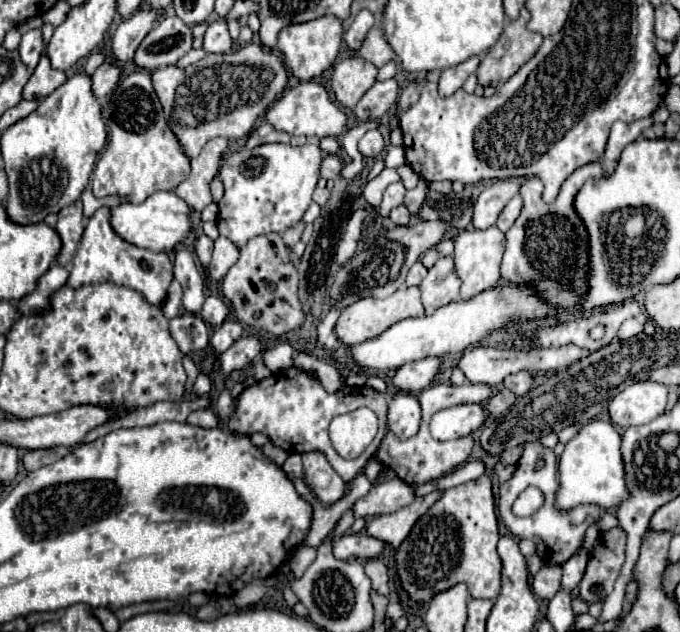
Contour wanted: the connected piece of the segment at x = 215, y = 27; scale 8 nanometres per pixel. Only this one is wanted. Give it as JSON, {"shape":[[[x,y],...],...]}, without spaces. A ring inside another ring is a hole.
{"shape":[[[216,19],[214,23],[208,25],[204,33],[202,49],[206,53],[226,53],[232,49],[232,39],[230,39],[228,25],[224,23],[224,19]]]}

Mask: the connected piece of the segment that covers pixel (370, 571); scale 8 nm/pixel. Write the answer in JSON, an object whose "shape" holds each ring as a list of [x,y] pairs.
{"shape":[[[368,559],[364,563],[364,569],[366,569],[366,575],[370,577],[372,581],[372,589],[378,591],[380,595],[390,595],[390,589],[388,589],[388,571],[386,571],[386,565],[382,563],[382,559]]]}

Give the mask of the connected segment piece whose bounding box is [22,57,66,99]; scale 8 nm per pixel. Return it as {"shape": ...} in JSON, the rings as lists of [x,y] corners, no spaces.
{"shape":[[[40,57],[38,67],[30,75],[28,83],[24,85],[22,97],[24,99],[42,99],[42,97],[48,97],[58,85],[62,85],[62,81],[66,81],[66,73],[52,69],[48,57]]]}

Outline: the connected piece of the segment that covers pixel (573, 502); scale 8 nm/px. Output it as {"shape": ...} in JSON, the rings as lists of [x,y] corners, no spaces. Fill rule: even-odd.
{"shape":[[[590,421],[582,427],[580,435],[566,443],[558,465],[560,489],[556,491],[554,499],[554,507],[560,513],[568,513],[578,505],[598,505],[602,509],[616,509],[622,501],[630,497],[626,489],[620,443],[622,435],[610,421]]]}

